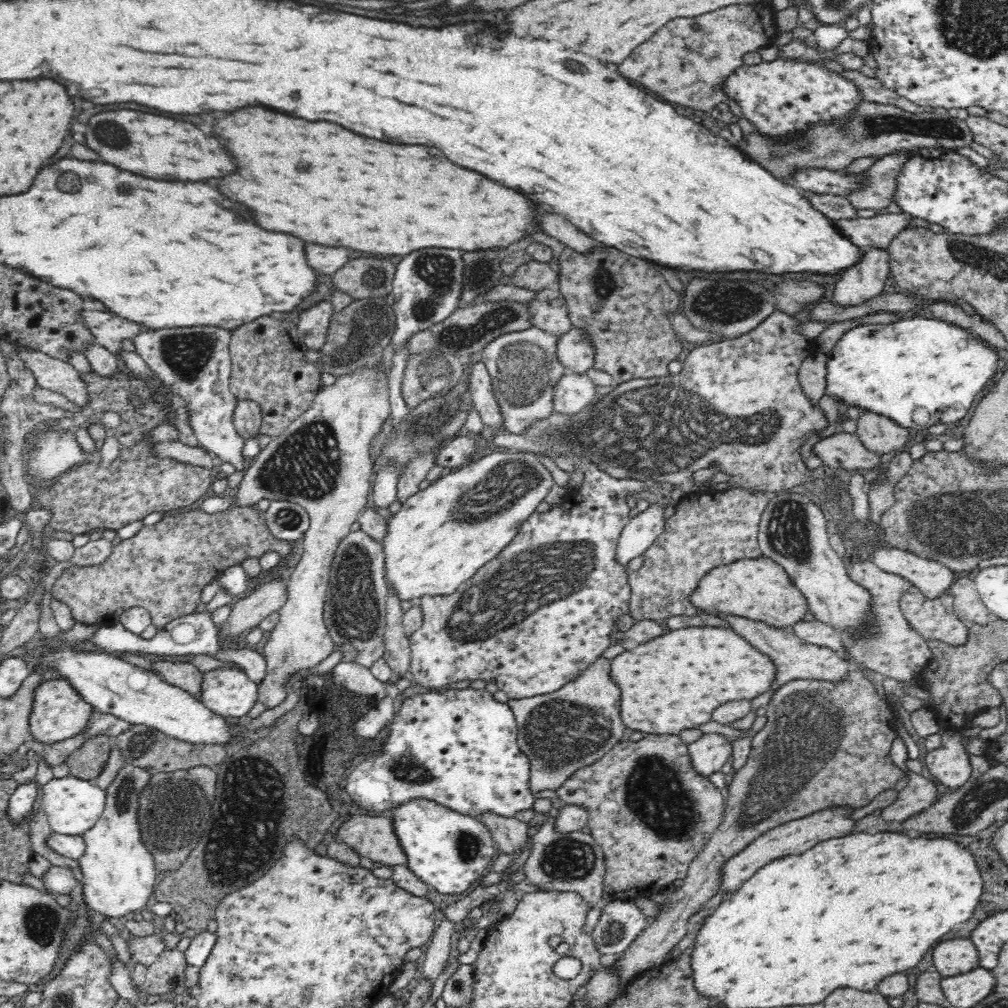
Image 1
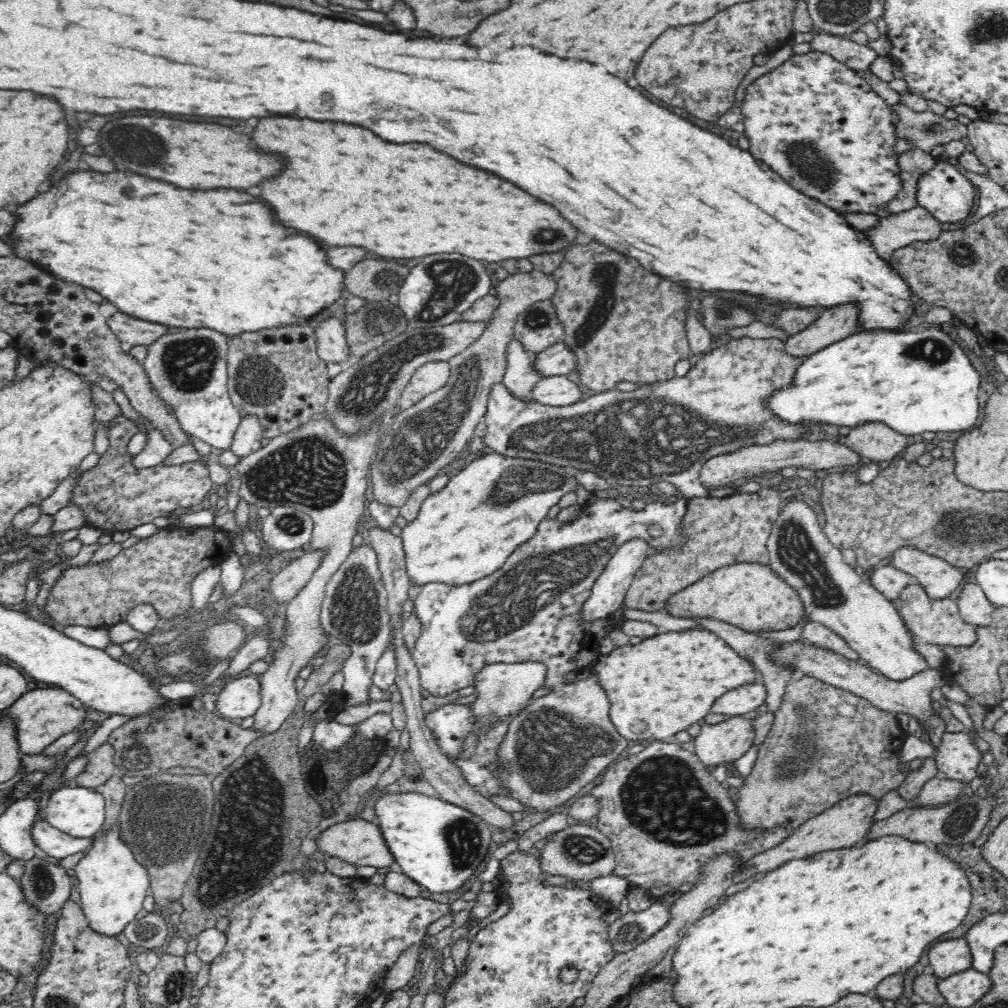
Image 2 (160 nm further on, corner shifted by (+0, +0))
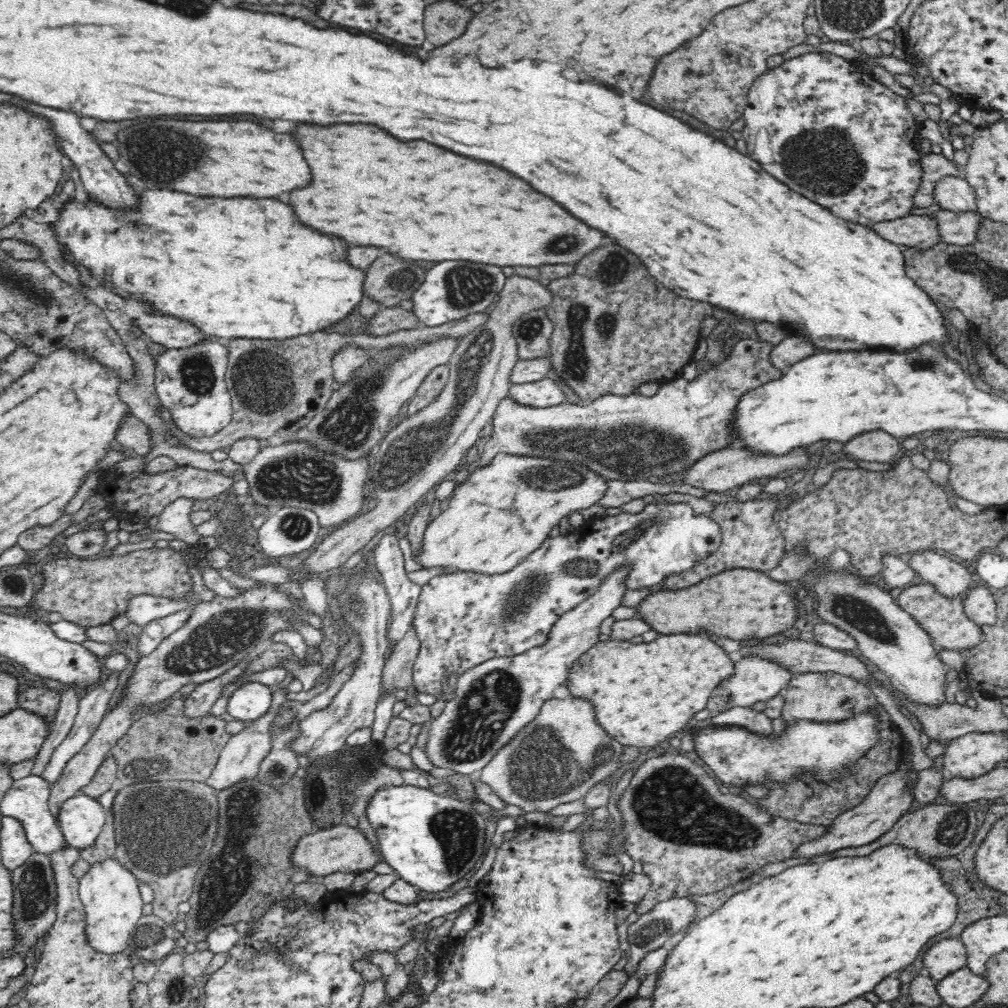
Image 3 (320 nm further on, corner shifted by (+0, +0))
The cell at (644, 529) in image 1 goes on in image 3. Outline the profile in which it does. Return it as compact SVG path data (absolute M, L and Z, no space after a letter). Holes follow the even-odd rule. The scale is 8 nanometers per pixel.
M626 569L614 571L605 578L600 588L590 598L565 612L552 626L542 646L534 646L524 654L511 657L491 658L474 668L460 674L453 698L445 701L442 713L432 720L424 746L424 753L433 768L454 770L460 775L475 777L490 762L491 758L510 742L527 724L530 724L540 712L541 706L554 698L554 690L564 684L573 664L598 642L600 626L604 618L608 618L615 608L620 606L622 596L626 592Z

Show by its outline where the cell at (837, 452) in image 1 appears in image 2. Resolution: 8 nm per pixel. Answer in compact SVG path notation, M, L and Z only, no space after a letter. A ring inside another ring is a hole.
M802 438L796 440L774 440L770 444L742 446L738 450L732 450L730 454L714 455L704 462L700 470L702 485L710 489L718 489L734 483L739 479L748 479L760 474L780 473L783 468L789 466L806 468L819 473L826 473L834 466L850 466L860 462L862 457L854 453L840 443L840 440L806 441Z

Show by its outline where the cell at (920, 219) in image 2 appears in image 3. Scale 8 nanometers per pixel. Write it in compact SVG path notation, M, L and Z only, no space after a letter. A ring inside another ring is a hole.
M935 207L931 215L939 220L944 243L966 246L979 239L984 218L977 211L954 212Z

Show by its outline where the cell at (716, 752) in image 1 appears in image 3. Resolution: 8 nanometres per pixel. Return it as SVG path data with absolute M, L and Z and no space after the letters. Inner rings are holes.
M750 706L730 708L724 714L712 718L712 724L718 726L743 726L750 732L768 736L773 732L772 718L768 718L764 711L756 711Z

